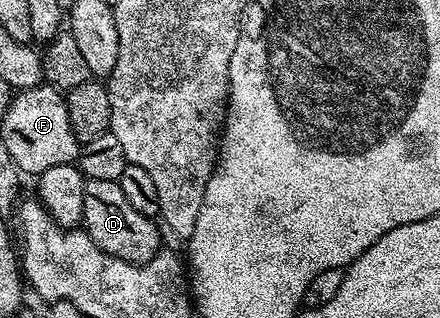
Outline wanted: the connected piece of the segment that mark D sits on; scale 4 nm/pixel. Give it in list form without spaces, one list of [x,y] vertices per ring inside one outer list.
[[[86,178],[83,216],[85,233],[91,236],[91,240],[95,240],[99,248],[103,248],[103,252],[111,256],[119,256],[119,260],[144,264],[150,262],[157,255],[158,250],[162,249],[161,234],[157,231],[158,223],[150,215],[131,208],[131,200],[123,196],[120,182]]]

